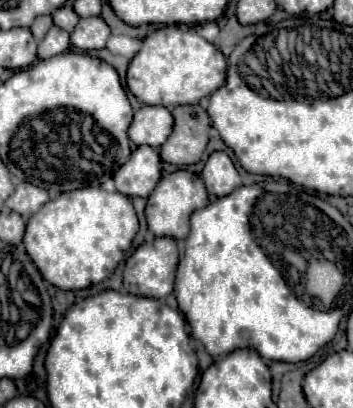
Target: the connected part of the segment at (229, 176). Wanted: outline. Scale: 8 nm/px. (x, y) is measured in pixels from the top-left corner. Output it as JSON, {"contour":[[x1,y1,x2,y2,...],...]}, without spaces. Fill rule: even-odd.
{"contour":[[212,152,202,170,202,180,210,196,226,196,242,184,242,178,226,152]]}

